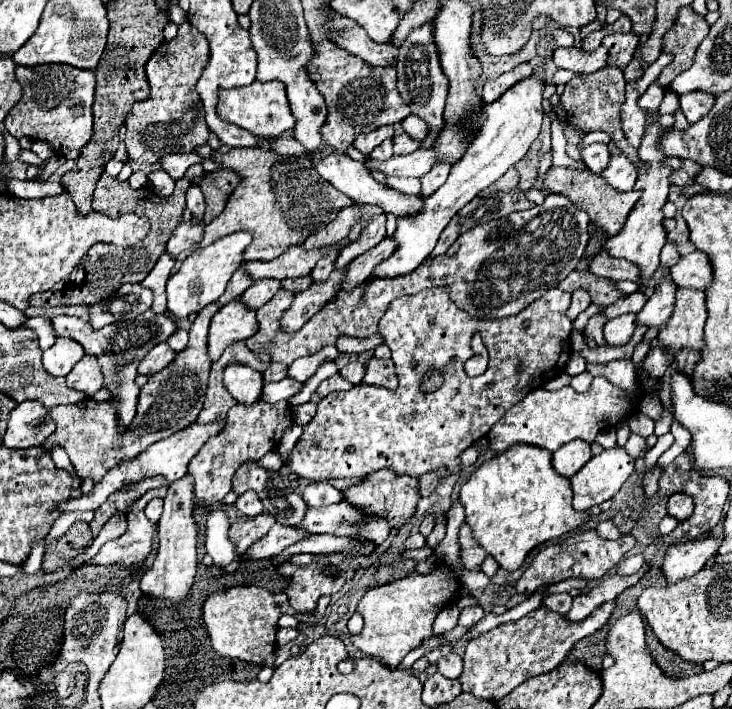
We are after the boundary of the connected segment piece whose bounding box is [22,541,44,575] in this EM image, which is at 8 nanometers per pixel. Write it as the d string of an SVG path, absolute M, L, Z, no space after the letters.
M40 541L38 545L34 545L32 547L32 551L30 551L30 557L28 557L28 561L22 565L22 569L24 569L24 573L28 573L28 575L32 575L32 573L36 573L40 567L42 567L42 555L44 555L44 543Z

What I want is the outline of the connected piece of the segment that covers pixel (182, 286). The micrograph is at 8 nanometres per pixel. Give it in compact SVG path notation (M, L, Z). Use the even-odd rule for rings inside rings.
M238 231L238 233L232 233L228 237L222 237L214 243L210 243L208 247L194 249L182 261L182 267L178 269L178 273L170 275L170 279L166 283L168 311L174 317L188 317L190 313L198 313L204 305L216 301L224 293L226 283L230 281L232 273L238 269L238 265L242 261L242 251L250 245L250 241L252 241L252 235L248 231Z

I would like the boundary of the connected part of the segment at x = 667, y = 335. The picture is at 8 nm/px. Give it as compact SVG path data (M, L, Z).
M676 291L676 307L666 329L660 331L660 345L676 353L682 347L702 349L702 335L706 323L706 303L702 291Z

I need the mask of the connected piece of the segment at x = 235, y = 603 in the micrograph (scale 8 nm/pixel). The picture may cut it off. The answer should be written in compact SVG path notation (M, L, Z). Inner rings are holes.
M248 585L248 587L230 587L222 593L212 593L206 597L204 601L204 629L210 635L212 647L216 653L230 657L230 659L244 659L244 661L252 661L252 663L260 663L260 665L268 665L272 667L274 663L274 637L276 637L276 629L278 629L278 619L282 613L290 613L296 615L296 611L290 607L288 603L288 595L286 593L270 593L262 587L256 585ZM274 605L280 605L282 609L276 609Z

